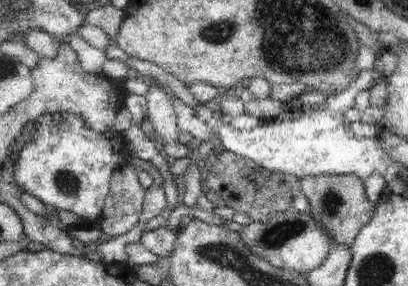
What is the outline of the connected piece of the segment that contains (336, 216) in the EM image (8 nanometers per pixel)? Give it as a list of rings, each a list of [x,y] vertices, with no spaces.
[[[322,174],[316,178],[304,178],[300,181],[300,193],[306,197],[309,205],[308,214],[316,224],[328,230],[331,247],[338,244],[352,246],[362,225],[366,225],[374,214],[374,205],[368,202],[364,192],[364,184],[354,176],[336,176]]]

